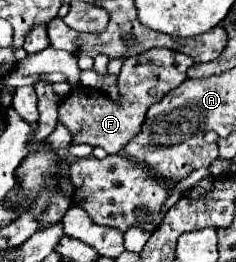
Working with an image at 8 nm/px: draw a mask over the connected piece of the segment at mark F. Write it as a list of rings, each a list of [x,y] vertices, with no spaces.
[[[152,48],[152,52],[146,52],[144,56],[132,56],[124,60],[119,74],[117,86],[122,94],[120,104],[112,104],[108,96],[96,88],[78,86],[60,104],[58,120],[70,130],[74,144],[102,146],[108,154],[118,154],[128,140],[140,132],[148,108],[154,102],[160,102],[164,94],[178,88],[186,80],[186,70],[192,64],[194,60],[190,56],[164,48]]]

